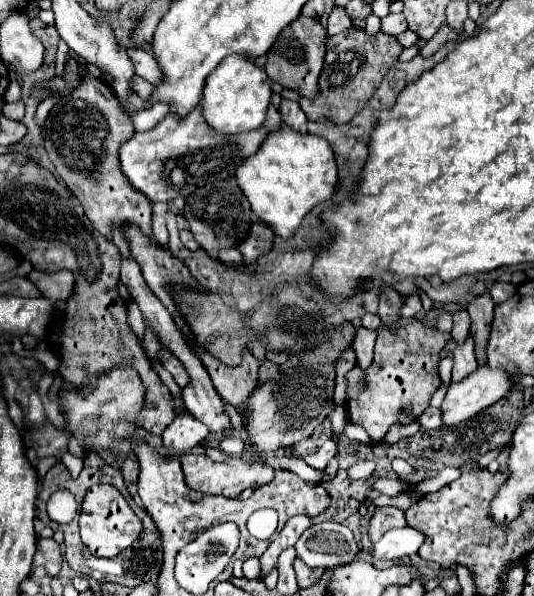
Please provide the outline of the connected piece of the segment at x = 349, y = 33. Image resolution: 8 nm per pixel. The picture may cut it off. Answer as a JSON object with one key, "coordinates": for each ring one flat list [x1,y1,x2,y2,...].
{"coordinates":[[354,25,341,34,329,36,325,68,319,78,321,94,315,100,301,98,299,104,303,112,309,116,309,120,331,118,335,124,351,122,351,118,367,106,367,102,371,100,373,92,379,88,389,68,399,62,401,52,403,52,403,46,397,42,395,36,385,34,385,32,369,36]]}

